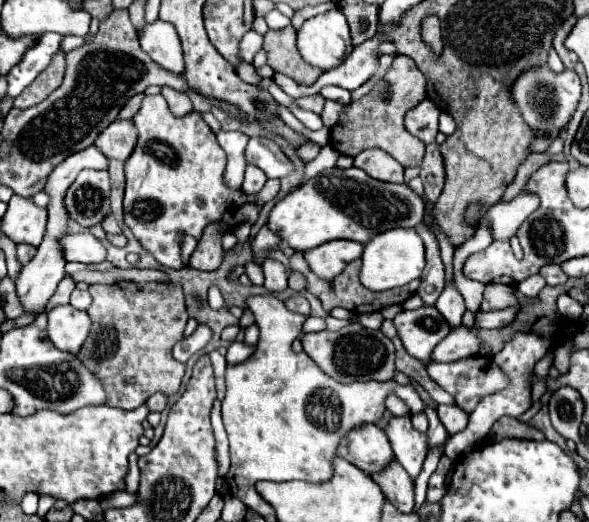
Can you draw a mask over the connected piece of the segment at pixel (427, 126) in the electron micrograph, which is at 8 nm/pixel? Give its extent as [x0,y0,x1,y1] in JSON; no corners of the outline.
[405,99,439,143]

